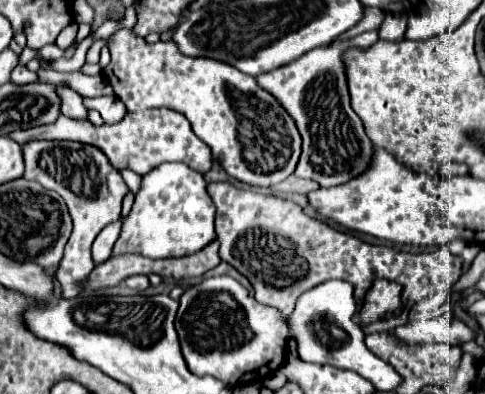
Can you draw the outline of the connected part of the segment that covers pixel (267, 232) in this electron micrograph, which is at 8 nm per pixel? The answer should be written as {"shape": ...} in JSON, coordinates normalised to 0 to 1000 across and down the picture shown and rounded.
{"shape":[[[433,462],[425,482],[445,523],[454,655],[520,716],[532,766],[573,782],[586,802],[602,792],[610,756],[627,736],[680,706],[722,716],[742,766],[751,766],[751,736],[759,736],[767,706],[808,706],[833,726],[837,772],[870,766],[895,741],[928,736],[953,695],[953,655],[936,655],[924,624],[870,645],[821,640],[800,624],[755,619],[734,599],[689,584],[627,543],[627,533],[598,508],[499,482],[470,462]]]}

